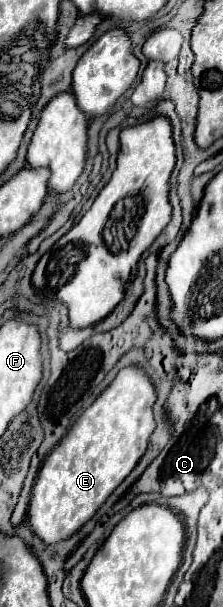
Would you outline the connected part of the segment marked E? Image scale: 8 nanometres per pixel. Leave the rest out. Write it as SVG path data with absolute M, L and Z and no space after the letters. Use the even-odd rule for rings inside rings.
M132 364L122 368L94 404L82 412L70 432L44 460L32 488L28 522L38 538L46 544L70 538L134 470L154 432L154 402L156 390L152 380L138 364Z

